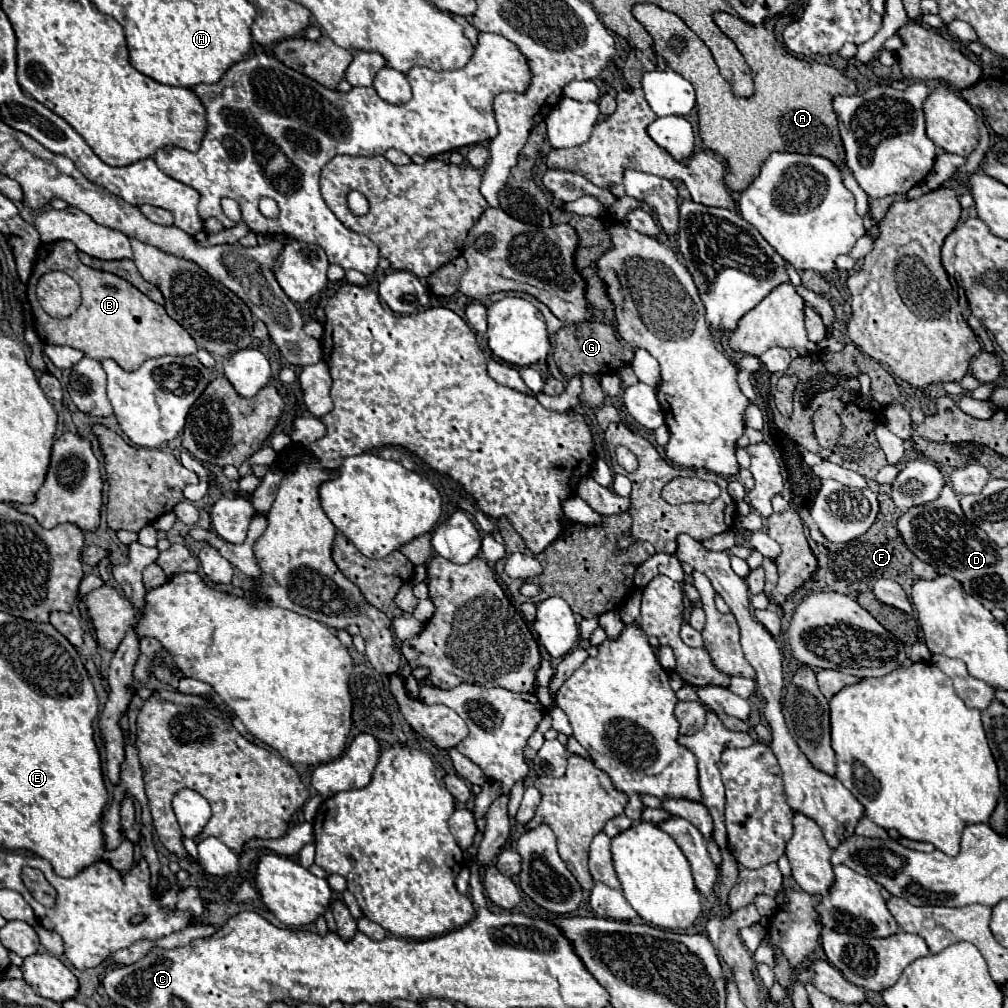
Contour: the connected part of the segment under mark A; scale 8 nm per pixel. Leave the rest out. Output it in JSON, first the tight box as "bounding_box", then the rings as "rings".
{"bounding_box":[633,4,855,192],"rings":[[[637,4],[633,6],[633,16],[653,38],[655,52],[663,56],[677,74],[695,86],[701,140],[707,148],[727,160],[729,172],[725,176],[725,184],[733,192],[747,190],[747,186],[759,176],[759,168],[771,152],[817,154],[829,158],[841,170],[847,168],[831,100],[837,94],[855,94],[855,80],[847,78],[833,66],[791,56],[775,38],[770,25],[751,26],[749,22],[741,22],[739,16],[717,12],[715,24],[735,42],[753,70],[755,94],[751,98],[735,98],[703,40],[677,14],[655,4]]]}

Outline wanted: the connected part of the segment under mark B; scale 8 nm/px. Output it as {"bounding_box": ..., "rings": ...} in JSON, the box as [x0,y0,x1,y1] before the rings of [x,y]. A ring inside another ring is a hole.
{"bounding_box":[27,240,197,372],"rings":[[[59,240],[39,246],[35,266],[27,282],[27,300],[33,314],[33,330],[39,340],[45,342],[47,338],[47,344],[65,344],[83,350],[93,360],[113,358],[127,372],[137,370],[149,358],[159,358],[165,354],[191,356],[197,352],[195,340],[187,334],[183,326],[167,316],[163,306],[149,300],[127,280],[81,264],[73,242]],[[47,270],[65,270],[81,286],[81,308],[75,314],[67,318],[53,318],[47,312],[39,310],[35,286],[39,276]]]}

